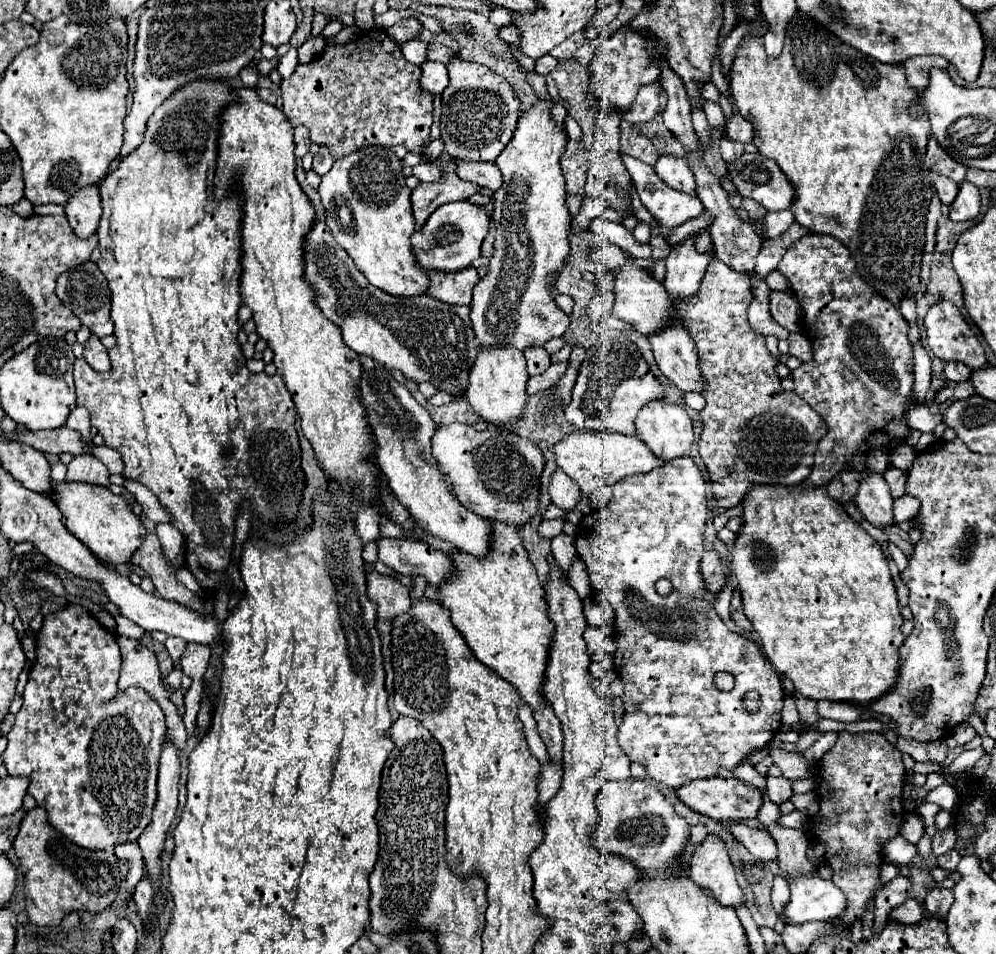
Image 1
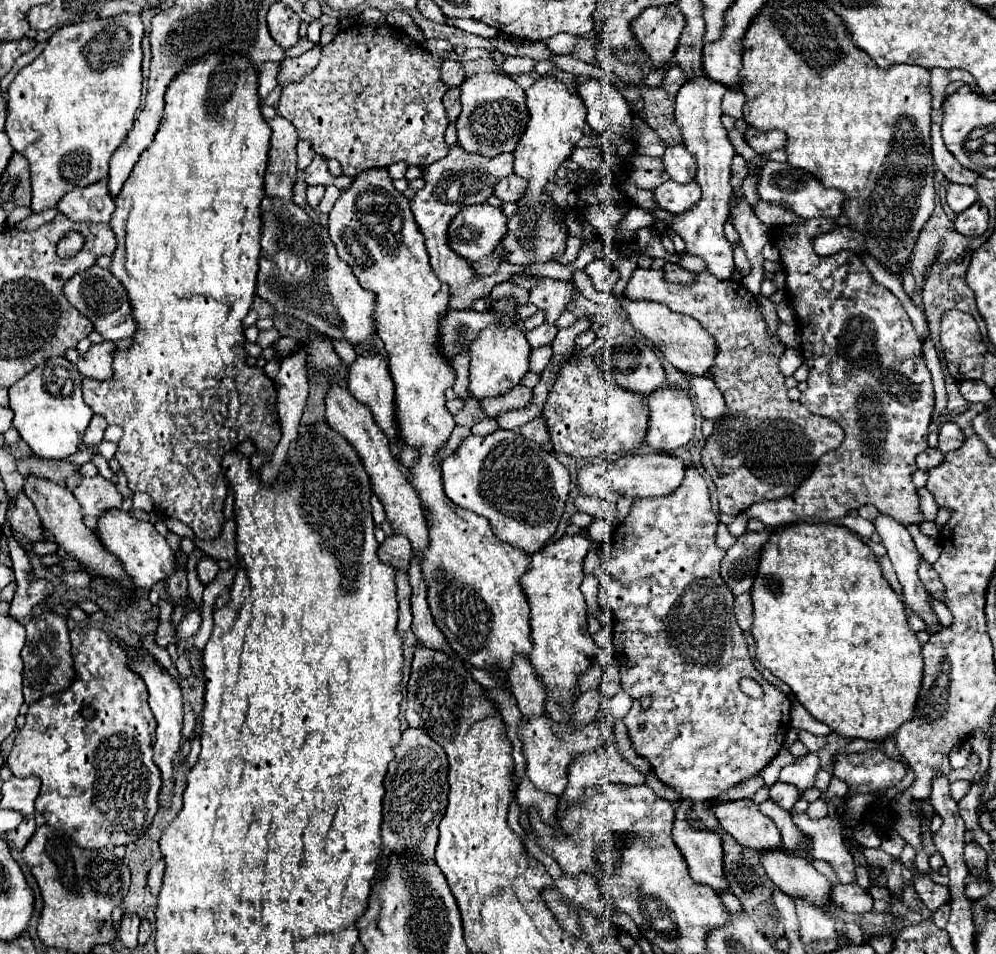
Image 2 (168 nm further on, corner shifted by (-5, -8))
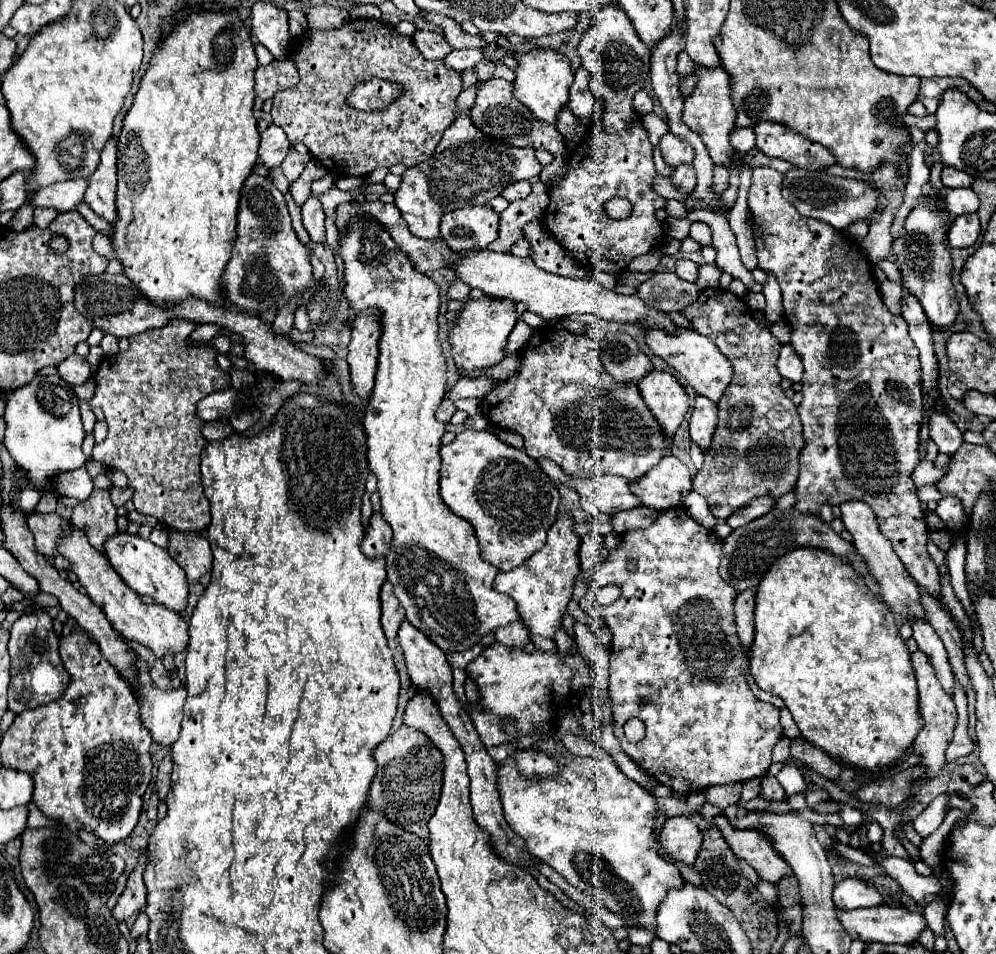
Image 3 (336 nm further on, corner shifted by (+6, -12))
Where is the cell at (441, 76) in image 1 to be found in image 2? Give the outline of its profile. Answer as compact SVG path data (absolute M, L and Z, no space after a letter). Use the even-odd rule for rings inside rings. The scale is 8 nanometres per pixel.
M443 61L441 65L441 81L453 89L453 87L459 87L463 83L465 75L463 75L463 69L459 67L459 61Z

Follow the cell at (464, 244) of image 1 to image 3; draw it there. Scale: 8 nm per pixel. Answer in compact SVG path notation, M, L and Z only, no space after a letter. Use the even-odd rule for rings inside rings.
M474 205L450 211L442 217L442 239L450 249L484 249L498 237L500 215L490 205Z

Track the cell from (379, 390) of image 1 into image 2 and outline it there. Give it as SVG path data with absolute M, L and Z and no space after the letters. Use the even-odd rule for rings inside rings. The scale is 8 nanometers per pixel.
M365 353L361 355L353 365L351 365L351 371L347 371L347 389L349 393L363 405L367 405L375 417L375 423L381 427L381 431L387 435L389 439L389 445L399 461L399 465L403 469L413 469L419 461L419 449L413 447L405 441L401 441L401 435L399 435L399 427L397 427L397 409L395 409L395 385L393 385L393 379L391 379L391 373L389 373L389 363L377 355L377 353Z

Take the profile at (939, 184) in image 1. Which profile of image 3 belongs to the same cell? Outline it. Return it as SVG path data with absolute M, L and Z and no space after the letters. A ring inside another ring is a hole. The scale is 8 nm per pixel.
M970 187L968 189L950 189L946 195L946 209L952 217L976 213L978 207L980 207L978 195Z

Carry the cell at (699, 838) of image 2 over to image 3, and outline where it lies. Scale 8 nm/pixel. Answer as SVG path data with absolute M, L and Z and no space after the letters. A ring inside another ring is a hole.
M668 817L660 833L660 845L678 861L694 865L702 833L690 817Z

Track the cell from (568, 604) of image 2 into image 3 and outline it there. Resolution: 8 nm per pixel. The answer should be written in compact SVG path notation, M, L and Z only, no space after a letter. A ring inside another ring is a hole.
M560 513L556 523L548 529L548 541L540 551L536 551L520 567L496 575L494 589L510 595L516 601L518 613L532 635L554 639L554 631L562 625L566 605L572 599L574 581L580 573L578 547L580 535L574 531L574 519L566 513Z

